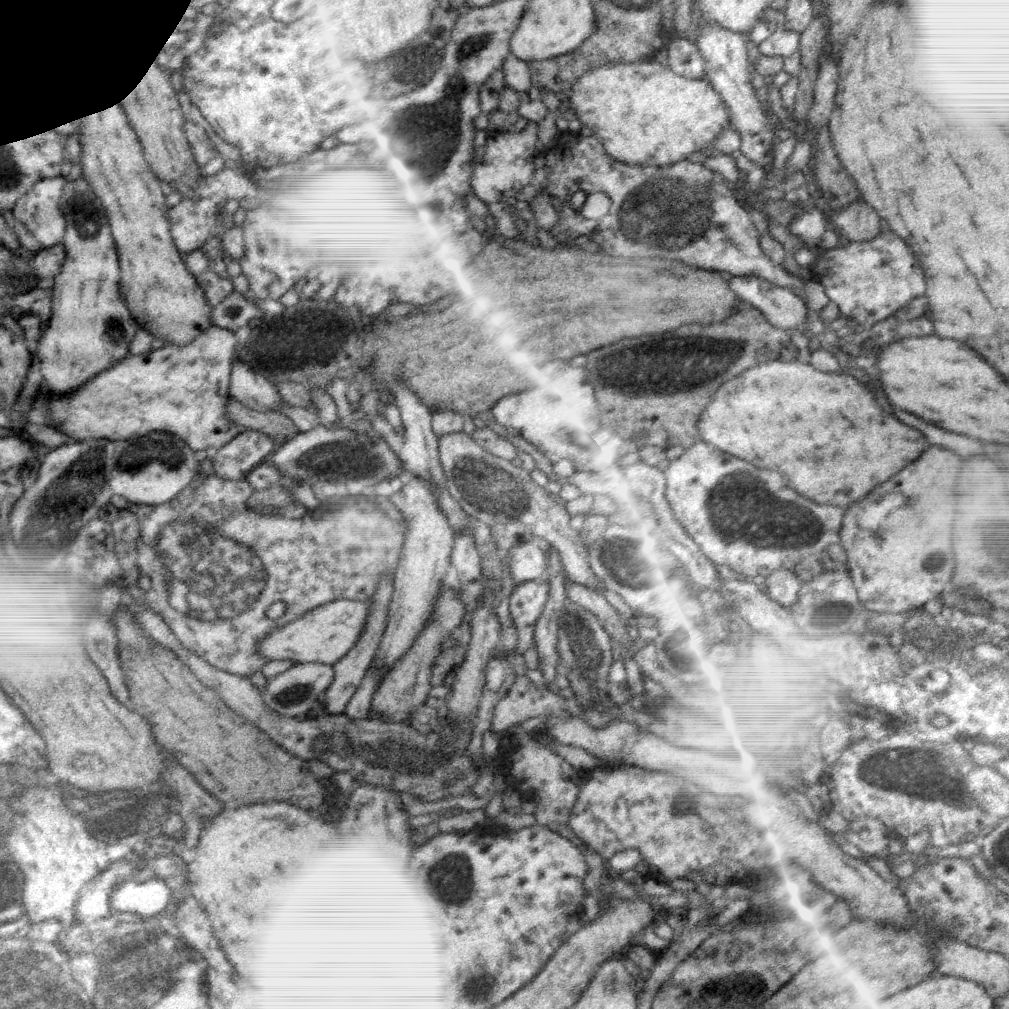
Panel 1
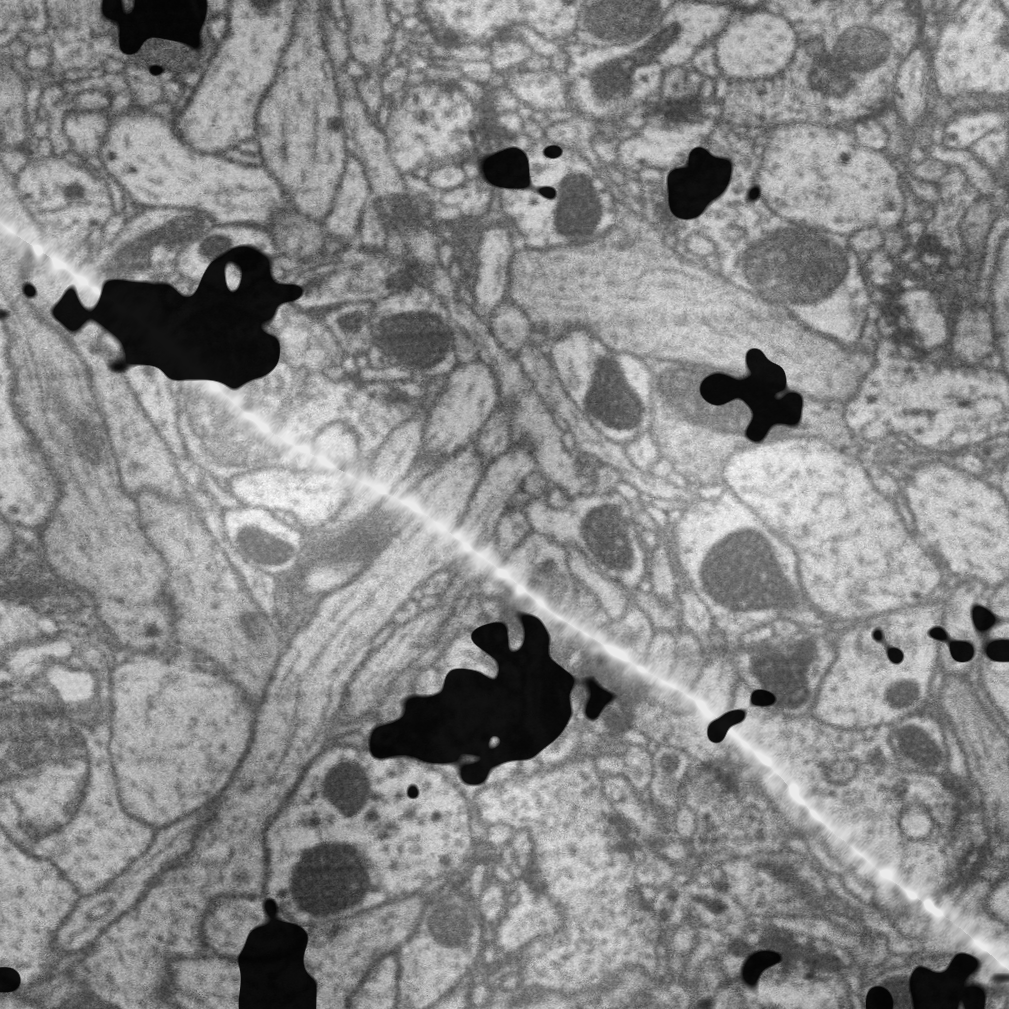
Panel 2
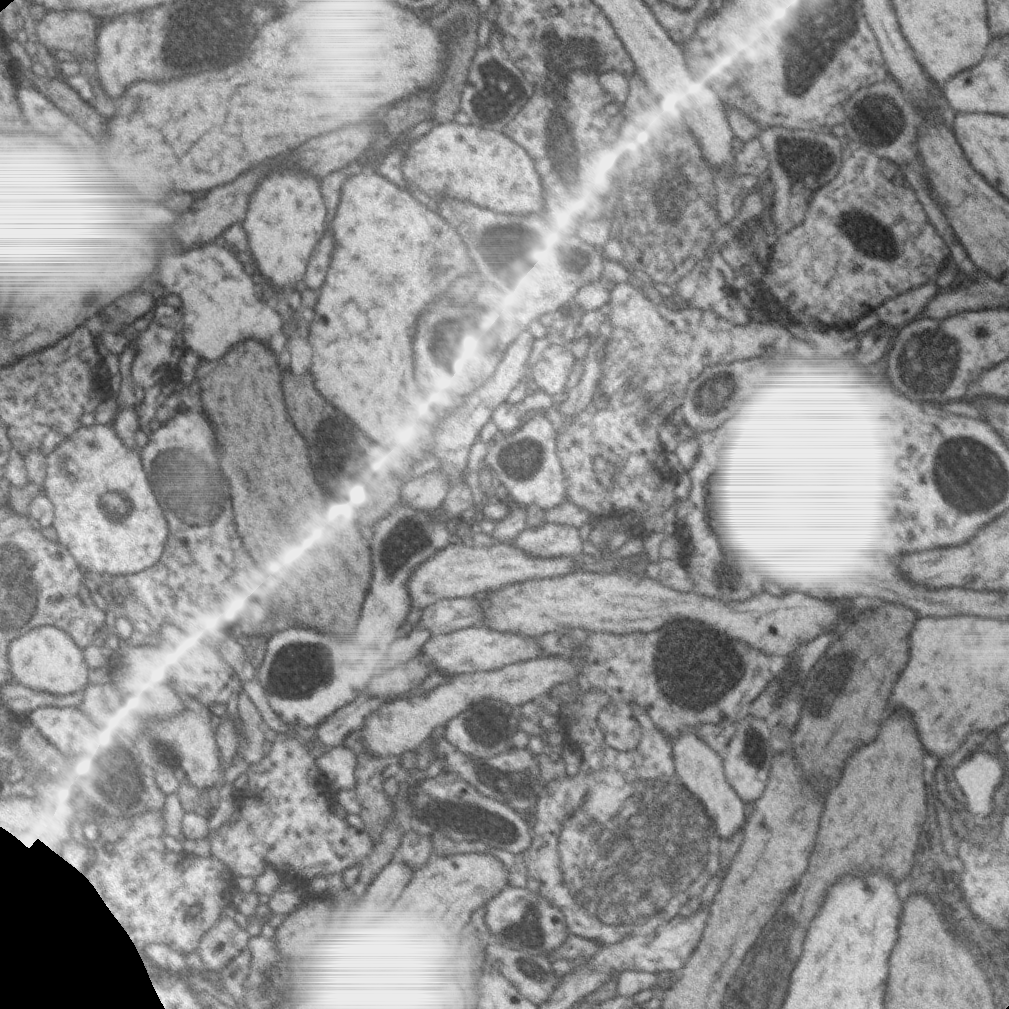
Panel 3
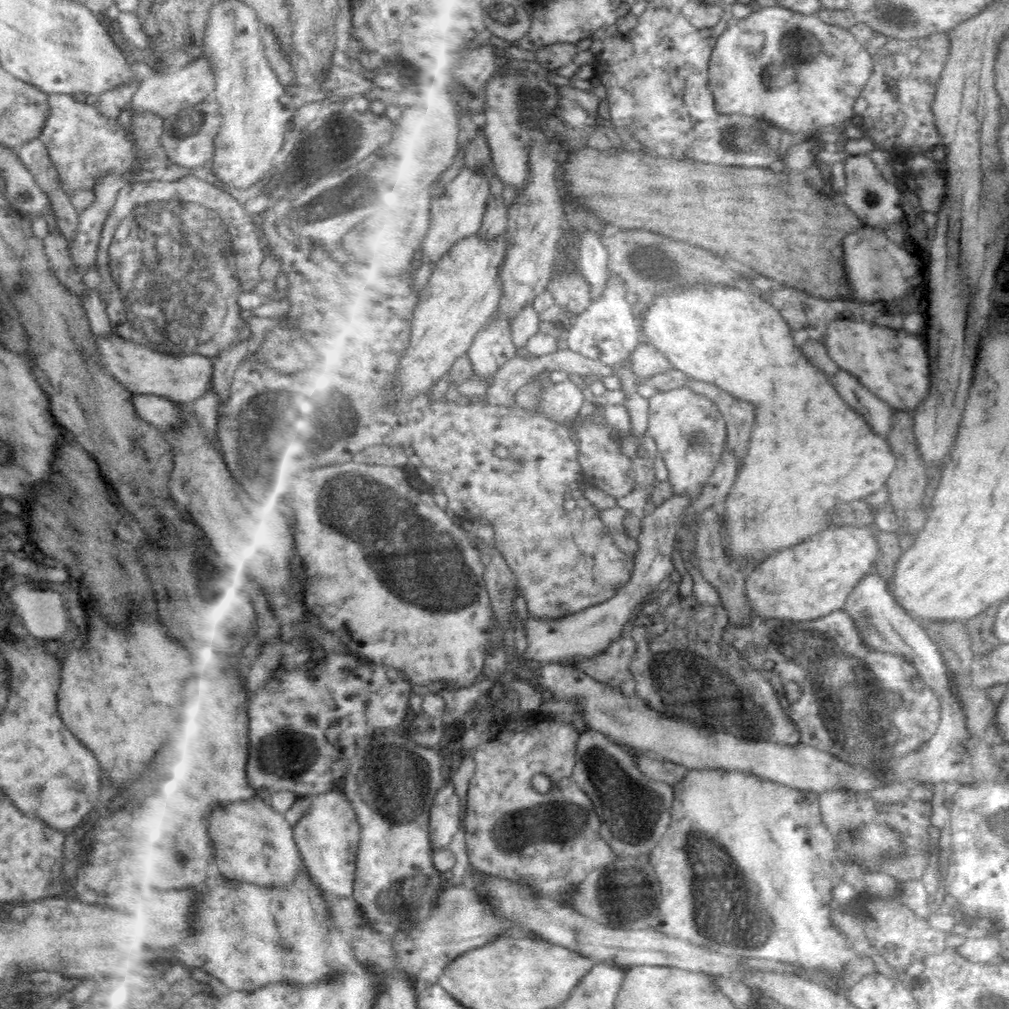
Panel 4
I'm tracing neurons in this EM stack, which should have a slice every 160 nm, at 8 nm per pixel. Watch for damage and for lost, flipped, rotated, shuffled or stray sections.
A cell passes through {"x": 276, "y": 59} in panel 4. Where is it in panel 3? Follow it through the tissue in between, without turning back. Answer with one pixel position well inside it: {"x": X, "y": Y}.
{"x": 414, "y": 850}

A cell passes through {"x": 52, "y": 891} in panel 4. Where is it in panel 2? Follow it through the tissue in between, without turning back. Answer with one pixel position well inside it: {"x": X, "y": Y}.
{"x": 16, "y": 901}

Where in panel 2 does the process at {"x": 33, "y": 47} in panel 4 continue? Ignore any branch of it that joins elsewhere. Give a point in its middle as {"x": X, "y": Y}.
{"x": 141, "y": 152}

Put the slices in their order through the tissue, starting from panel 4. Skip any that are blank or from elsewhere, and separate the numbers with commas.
4, 3, 2, 1

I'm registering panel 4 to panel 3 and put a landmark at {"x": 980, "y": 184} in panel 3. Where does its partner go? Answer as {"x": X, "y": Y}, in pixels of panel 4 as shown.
{"x": 512, "y": 935}

